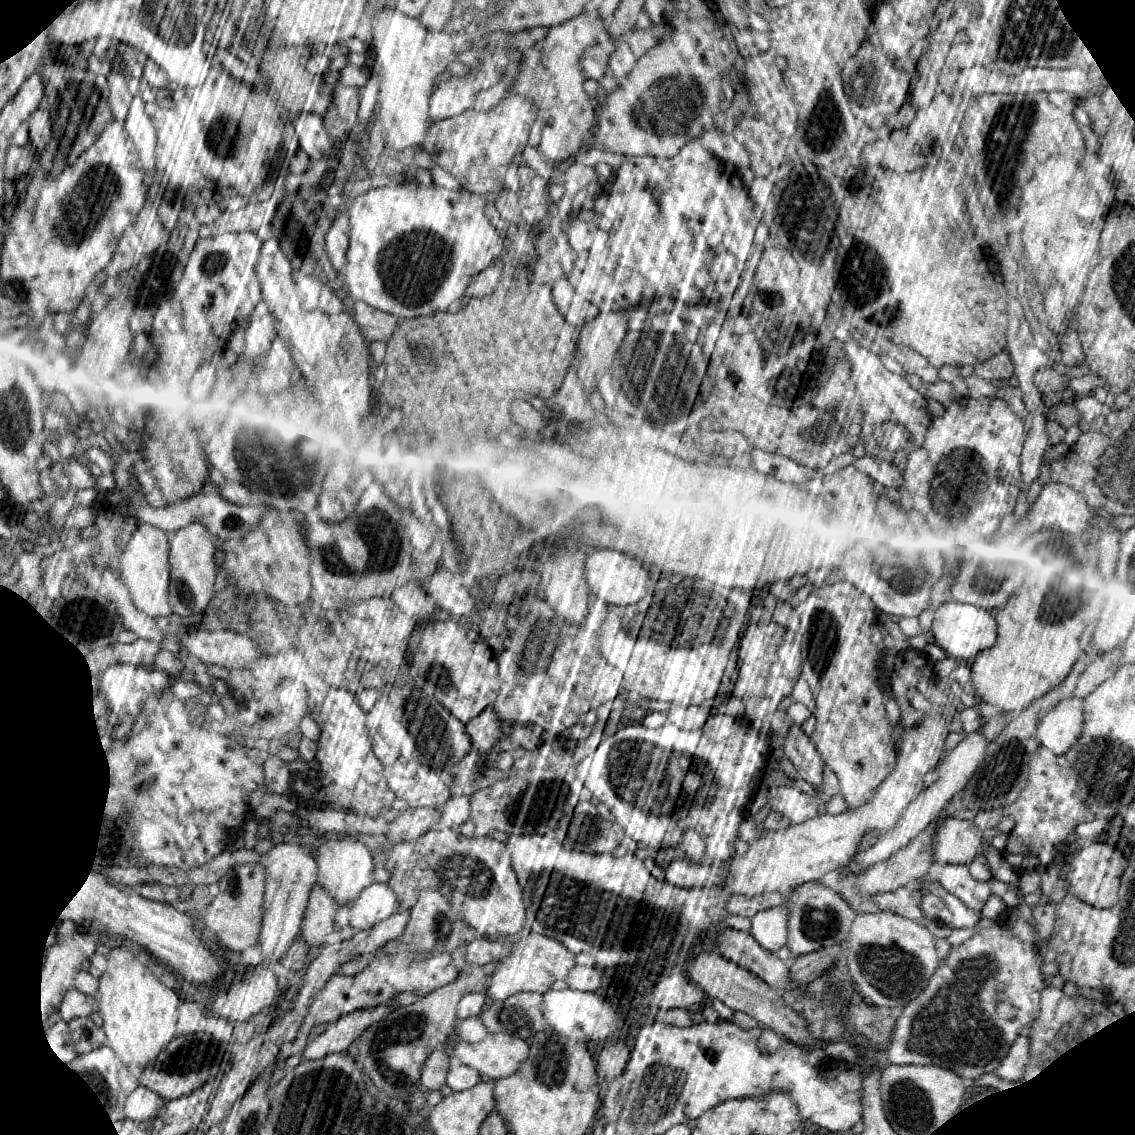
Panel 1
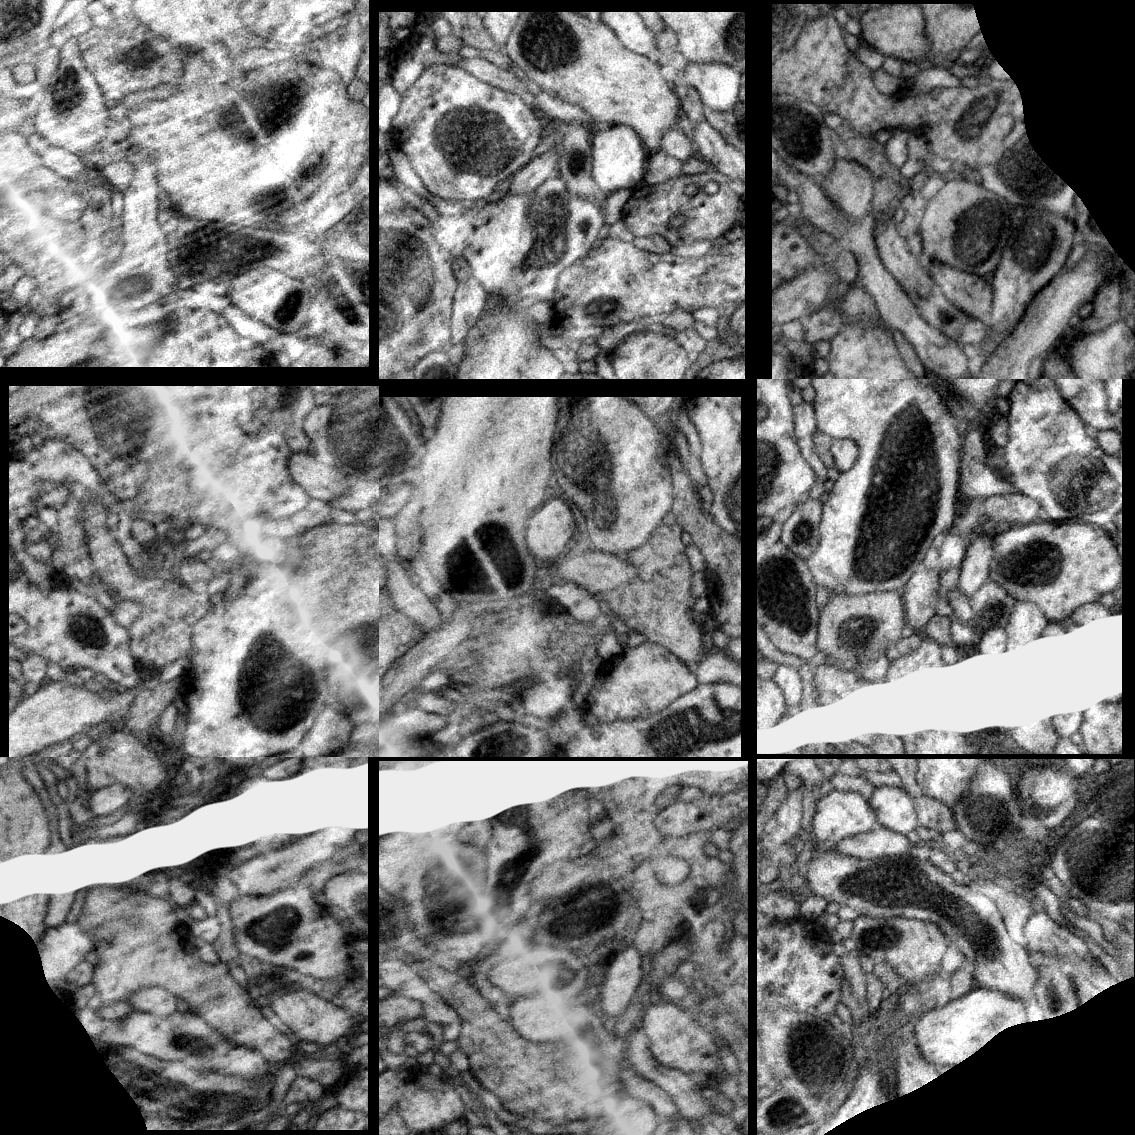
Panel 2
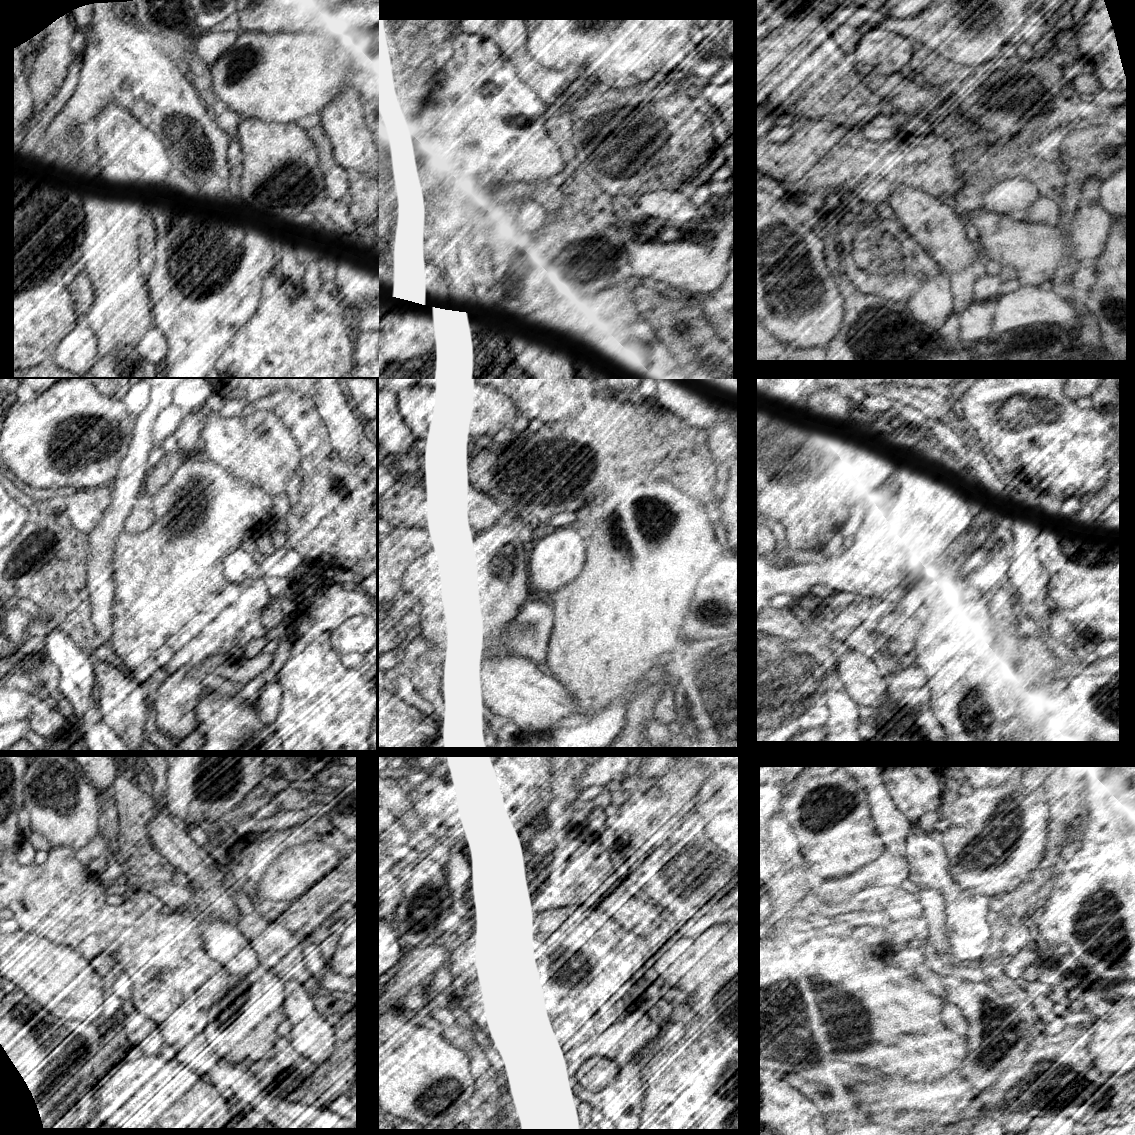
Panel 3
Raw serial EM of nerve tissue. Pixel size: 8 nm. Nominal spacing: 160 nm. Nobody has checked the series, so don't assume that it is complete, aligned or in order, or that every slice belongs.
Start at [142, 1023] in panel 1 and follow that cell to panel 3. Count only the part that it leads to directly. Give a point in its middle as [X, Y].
[284, 78]

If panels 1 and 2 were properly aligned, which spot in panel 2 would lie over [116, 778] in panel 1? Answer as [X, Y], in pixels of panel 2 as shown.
[763, 1054]

